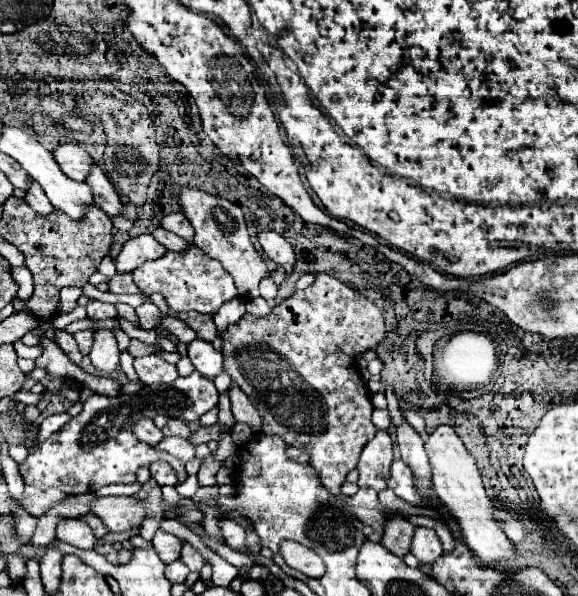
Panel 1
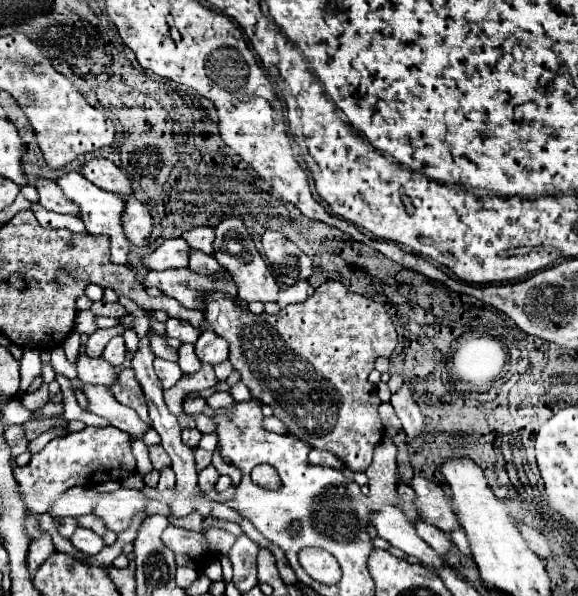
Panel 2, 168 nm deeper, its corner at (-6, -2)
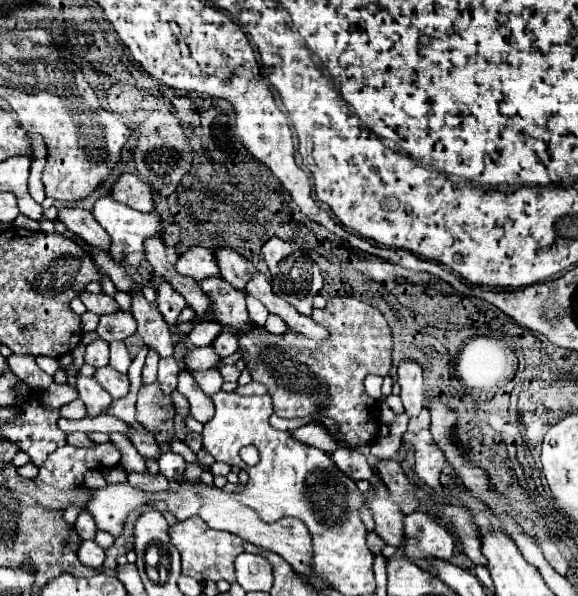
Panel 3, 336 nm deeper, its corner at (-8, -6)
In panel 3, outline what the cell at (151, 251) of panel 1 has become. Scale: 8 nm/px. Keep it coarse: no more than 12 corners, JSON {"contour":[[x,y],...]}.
{"contour":[[192,246],[174,266],[196,280],[220,276],[214,252]]}

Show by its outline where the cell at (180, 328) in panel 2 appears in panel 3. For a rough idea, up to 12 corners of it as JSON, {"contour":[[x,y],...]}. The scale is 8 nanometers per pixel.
{"contour":[[192,322],[192,346],[210,346],[222,332],[214,322]]}

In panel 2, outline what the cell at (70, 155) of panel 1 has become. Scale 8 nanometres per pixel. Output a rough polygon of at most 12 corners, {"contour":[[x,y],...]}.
{"contour":[[94,158],[82,174],[106,192],[132,194],[130,178],[112,160]]}

